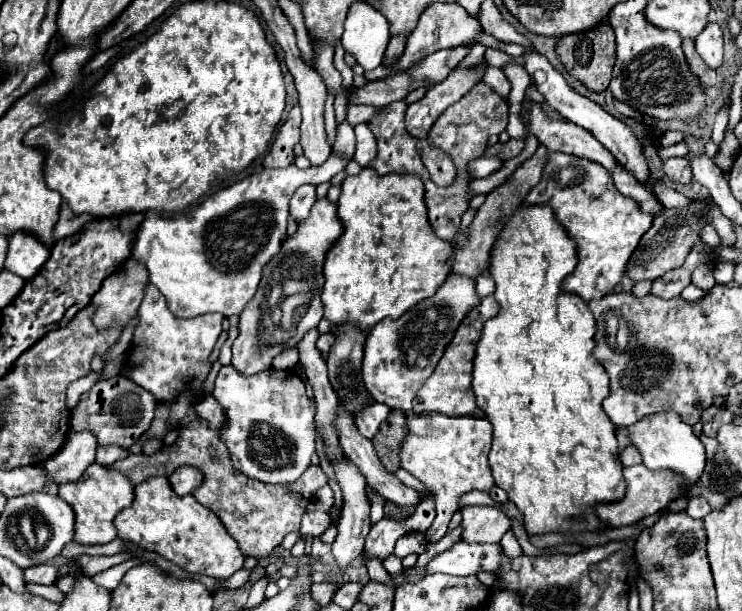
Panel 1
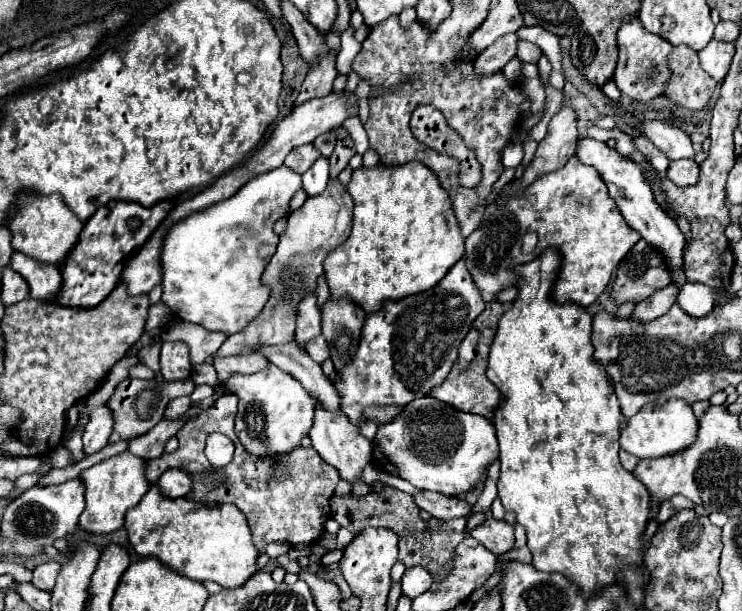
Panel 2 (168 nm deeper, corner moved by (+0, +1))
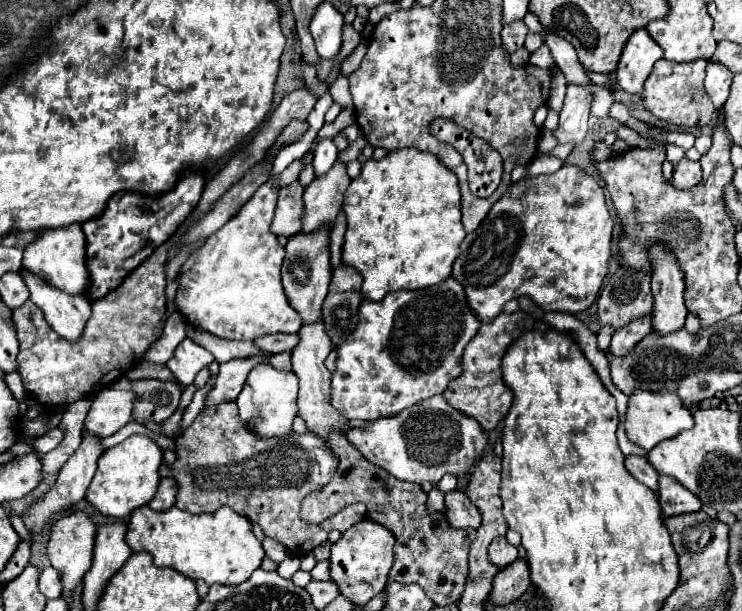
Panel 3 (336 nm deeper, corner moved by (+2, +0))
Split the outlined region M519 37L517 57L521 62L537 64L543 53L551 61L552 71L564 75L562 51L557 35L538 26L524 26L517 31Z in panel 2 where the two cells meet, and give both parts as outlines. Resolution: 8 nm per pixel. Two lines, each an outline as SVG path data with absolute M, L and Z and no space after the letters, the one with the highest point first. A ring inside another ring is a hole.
M538 26L520 27L517 31L517 36L519 37L519 40L535 43L535 45L541 49L543 55L546 55L547 59L551 61L551 67L553 68L552 71L564 75L562 51L559 46L560 37L553 35L553 33L547 31L547 29Z
M519 40L516 56L519 60L521 60L521 62L531 62L537 64L541 55L542 51L537 45L535 45L535 43Z

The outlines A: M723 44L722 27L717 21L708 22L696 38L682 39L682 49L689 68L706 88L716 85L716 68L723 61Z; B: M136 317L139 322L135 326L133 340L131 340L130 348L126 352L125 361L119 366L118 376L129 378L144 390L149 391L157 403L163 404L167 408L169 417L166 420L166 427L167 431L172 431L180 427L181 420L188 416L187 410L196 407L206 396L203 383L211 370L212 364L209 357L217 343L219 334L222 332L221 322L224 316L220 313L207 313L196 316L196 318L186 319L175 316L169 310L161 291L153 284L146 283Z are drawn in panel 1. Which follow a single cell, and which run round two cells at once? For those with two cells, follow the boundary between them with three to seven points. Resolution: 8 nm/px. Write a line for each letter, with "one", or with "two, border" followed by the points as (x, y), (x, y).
A: two, border (694, 39), (694, 49), (698, 55), (710, 67), (715, 69)
B: one

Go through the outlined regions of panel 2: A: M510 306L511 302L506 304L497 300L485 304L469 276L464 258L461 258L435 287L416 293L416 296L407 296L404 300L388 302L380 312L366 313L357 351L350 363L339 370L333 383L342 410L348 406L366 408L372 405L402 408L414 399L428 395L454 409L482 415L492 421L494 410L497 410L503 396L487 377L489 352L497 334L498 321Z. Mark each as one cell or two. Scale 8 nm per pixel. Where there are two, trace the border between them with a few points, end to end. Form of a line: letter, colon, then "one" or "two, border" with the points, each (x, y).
A: two, border (486, 304), (460, 342), (457, 358), (446, 377), (427, 394)

